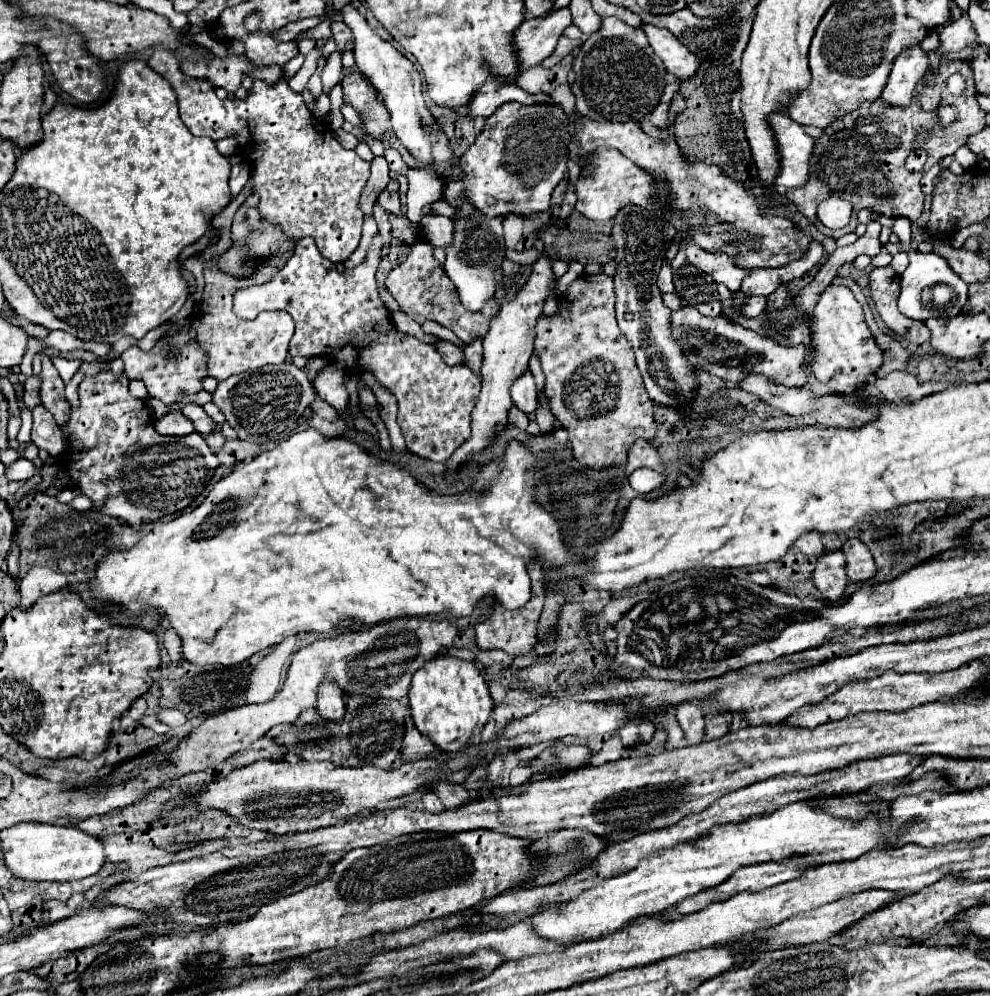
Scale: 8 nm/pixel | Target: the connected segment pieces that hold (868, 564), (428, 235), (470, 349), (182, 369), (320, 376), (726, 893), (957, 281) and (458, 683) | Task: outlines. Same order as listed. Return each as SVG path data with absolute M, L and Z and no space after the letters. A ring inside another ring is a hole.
M858 538L846 540L842 546L842 552L846 554L846 574L850 582L864 582L874 576L876 564L868 546L862 540Z
M426 214L418 226L426 242L432 246L446 246L452 242L452 220L448 220L446 216Z
M476 338L470 344L464 344L462 352L464 352L464 364L470 370L474 370L476 374L480 374L480 364L482 364L482 342L480 342L480 338Z
M188 326L182 332L174 334L174 338L158 340L158 344L150 352L140 350L138 346L130 346L120 358L124 360L126 376L130 380L134 378L144 380L150 396L162 400L164 404L178 402L176 398L178 392L194 394L202 390L202 378L206 376L206 358L204 358L204 350L196 342L196 334Z
M326 364L320 372L316 372L314 376L314 390L316 394L326 400L330 406L334 406L340 414L346 412L346 404L348 404L348 392L342 384L344 372L334 364Z
M790 858L782 862L762 862L756 866L744 866L742 870L736 870L726 882L714 886L714 890L702 890L694 898L686 898L686 902L680 902L676 910L680 914L692 914L694 910L702 910L712 902L724 902L740 892L762 892L764 888L794 880L806 868L808 866L804 866L802 860L794 862Z
M910 250L908 252L908 258L910 258L910 264L906 268L906 272L900 276L900 296L898 296L898 310L912 318L912 320L928 320L928 318L950 318L950 316L956 316L962 312L962 306L966 304L968 300L968 284L958 276L954 274L954 270L946 264L946 260L942 260L940 256L936 254L922 254L918 250ZM936 284L948 284L952 286L952 300L948 304L948 310L936 310L934 308L934 302L932 302L932 286Z
M450 654L436 656L414 672L408 700L416 728L426 734L438 748L448 752L458 752L464 746L478 744L480 728L486 724L494 706L488 684L478 666L470 660L462 660Z

